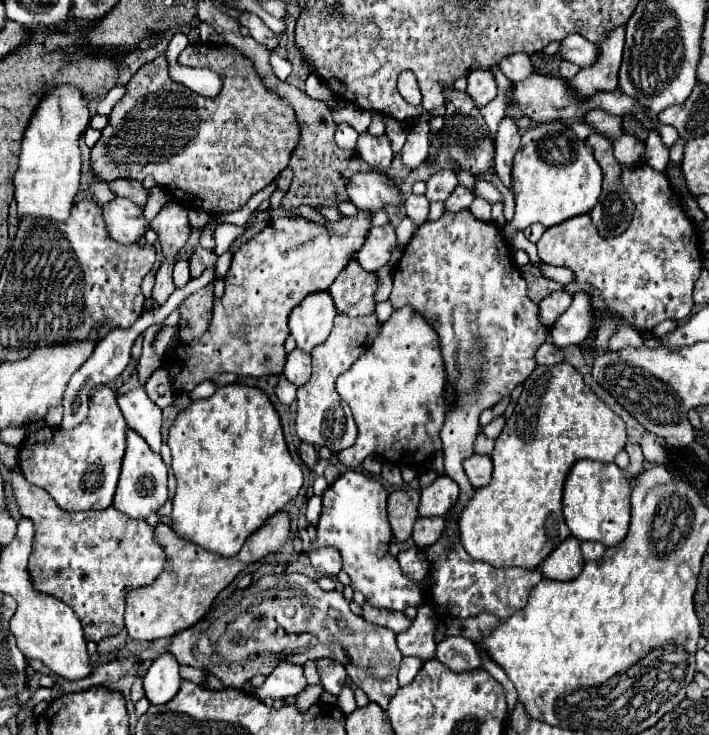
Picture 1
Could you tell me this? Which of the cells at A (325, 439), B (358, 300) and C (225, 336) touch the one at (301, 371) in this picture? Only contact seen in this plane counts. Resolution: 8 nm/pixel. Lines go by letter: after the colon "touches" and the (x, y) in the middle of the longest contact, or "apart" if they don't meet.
A: touches (310, 373)
B: apart
C: touches (284, 364)

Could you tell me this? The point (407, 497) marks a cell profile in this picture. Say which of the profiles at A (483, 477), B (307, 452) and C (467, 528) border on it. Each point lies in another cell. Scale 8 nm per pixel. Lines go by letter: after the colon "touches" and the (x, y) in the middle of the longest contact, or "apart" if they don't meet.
A: apart
B: apart
C: apart

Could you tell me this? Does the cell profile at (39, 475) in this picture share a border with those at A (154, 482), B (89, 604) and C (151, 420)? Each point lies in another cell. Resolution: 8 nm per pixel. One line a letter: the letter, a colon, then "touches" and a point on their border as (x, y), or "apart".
A: touches (120, 466)
B: touches (57, 503)
C: touches (121, 412)

